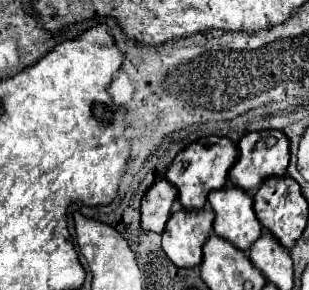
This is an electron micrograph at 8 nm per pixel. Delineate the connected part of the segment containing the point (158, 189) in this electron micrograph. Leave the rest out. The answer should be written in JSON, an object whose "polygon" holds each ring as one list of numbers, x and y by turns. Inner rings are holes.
{"polygon":[[168,179,156,181,142,199,142,207,140,207,142,227,162,233,166,227,166,221,170,217,170,209,172,209,174,199,176,199,174,185,170,185]]}

